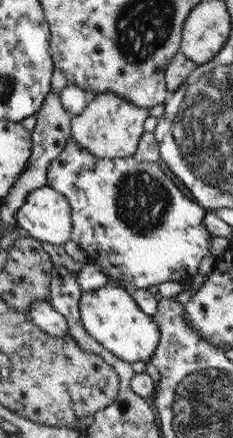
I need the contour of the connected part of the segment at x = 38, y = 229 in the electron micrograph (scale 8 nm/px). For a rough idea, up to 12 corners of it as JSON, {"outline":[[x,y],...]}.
{"outline":[[46,184],[16,225],[40,242],[71,239],[70,203]]}

